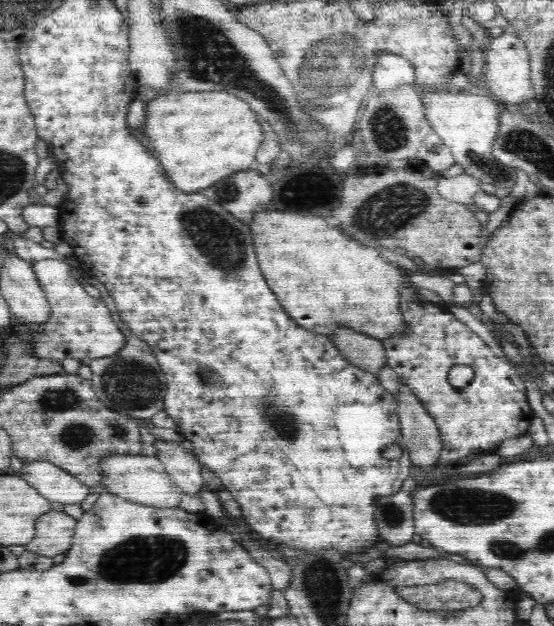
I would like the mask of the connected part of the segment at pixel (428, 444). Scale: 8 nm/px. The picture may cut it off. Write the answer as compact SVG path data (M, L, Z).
M401 381L397 414L411 464L418 469L433 469L442 451L437 423L423 403Z

